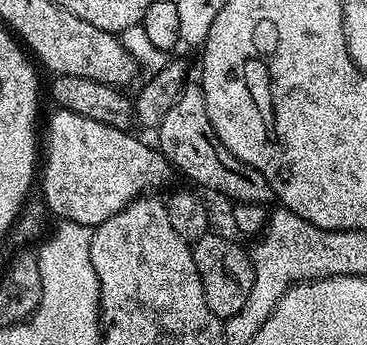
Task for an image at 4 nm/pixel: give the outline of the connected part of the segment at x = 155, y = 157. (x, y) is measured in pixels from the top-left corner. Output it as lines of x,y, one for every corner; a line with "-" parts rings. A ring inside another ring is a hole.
55,108
53,112
50,122
44,125
40,196
55,218
100,226
136,198
158,191
172,174
171,162
165,155
153,144
137,141
133,132
96,123
96,119
76,115
71,109

